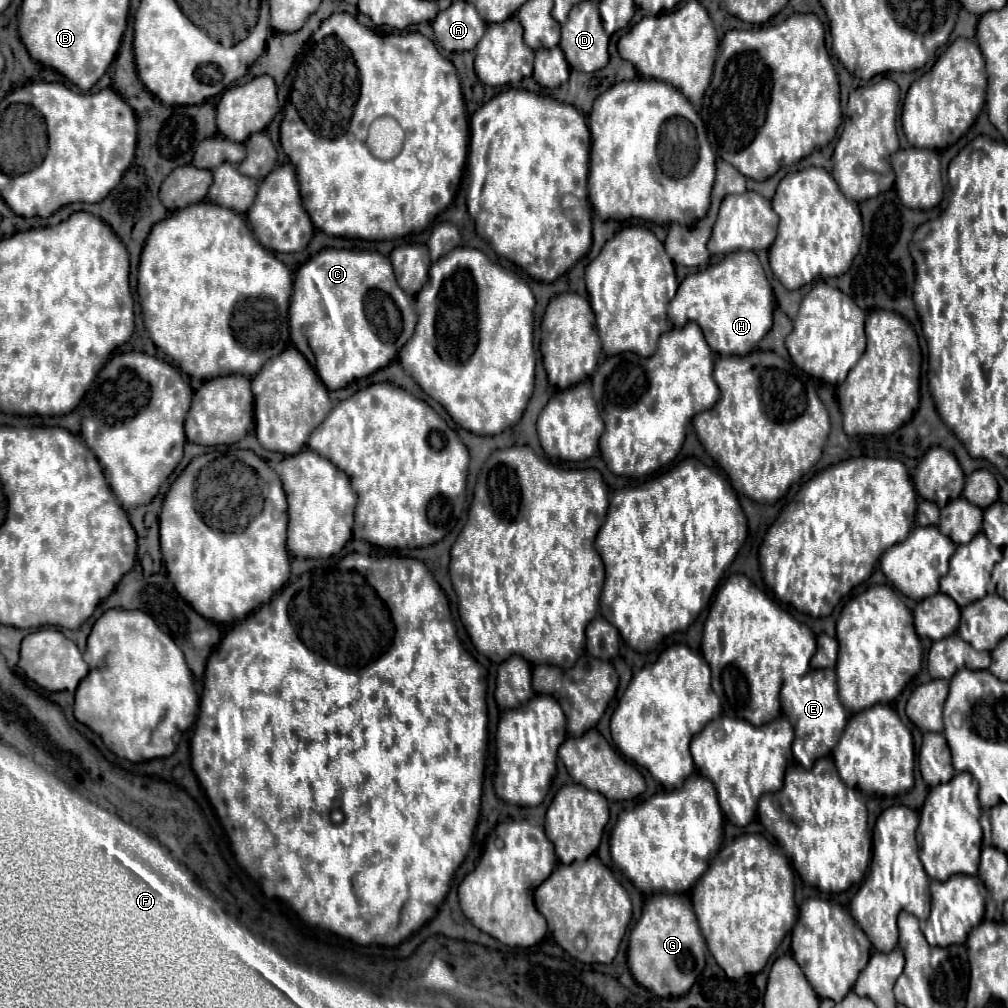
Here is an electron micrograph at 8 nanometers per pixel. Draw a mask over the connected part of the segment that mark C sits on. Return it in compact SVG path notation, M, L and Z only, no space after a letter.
M329 247L294 273L290 339L303 355L313 357L313 367L329 389L341 389L353 379L387 367L413 335L417 313L411 306L412 297L399 289L391 263L383 257L381 253Z

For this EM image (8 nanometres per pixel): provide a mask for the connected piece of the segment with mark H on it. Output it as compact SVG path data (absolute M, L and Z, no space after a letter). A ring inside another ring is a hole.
M735 251L717 265L709 265L681 281L675 299L669 303L669 319L675 327L689 321L697 323L709 347L719 355L747 355L771 329L773 305L773 291L757 255L753 251Z

